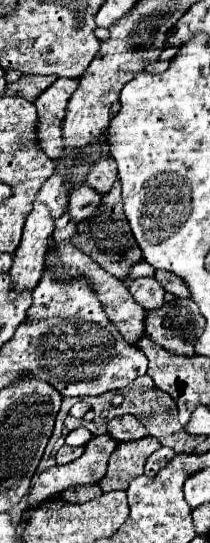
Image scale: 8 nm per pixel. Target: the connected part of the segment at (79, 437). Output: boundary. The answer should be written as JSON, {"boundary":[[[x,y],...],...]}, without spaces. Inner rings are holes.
{"boundary":[[[77,428],[77,430],[69,432],[69,436],[65,438],[65,444],[69,444],[69,446],[85,446],[91,438],[93,438],[93,434],[87,428]]]}

